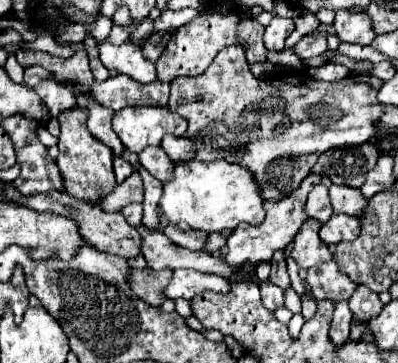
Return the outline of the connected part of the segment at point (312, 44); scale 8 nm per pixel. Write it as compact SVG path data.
M313 32L313 34L307 34L303 36L297 46L295 46L295 54L303 60L307 58L313 58L313 56L319 56L327 50L327 32Z

